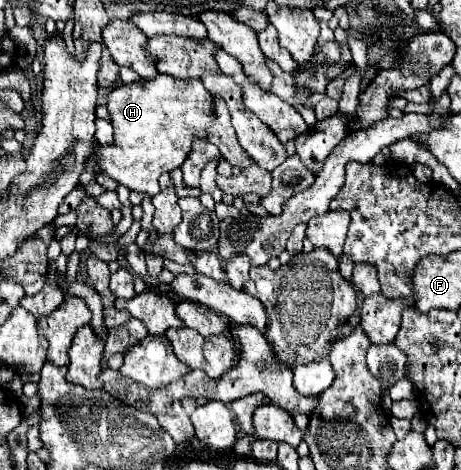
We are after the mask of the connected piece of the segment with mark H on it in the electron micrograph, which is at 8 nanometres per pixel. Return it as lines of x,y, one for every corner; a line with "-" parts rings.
157,74
155,80
137,80
133,84
119,84
111,90
109,102
107,102
109,118
115,130
115,140
113,144
97,144
93,146
93,152
89,158
85,158
85,170
89,168
89,162
93,162
93,172
95,174
105,174
113,178
117,184
137,190
137,192
147,192
149,196
155,196
161,192
159,188
159,176
163,172
171,172
183,164
187,154
191,152
193,138
205,138
207,128
213,124
215,114
213,114
213,104
209,92
203,88
201,80
179,80
167,74

